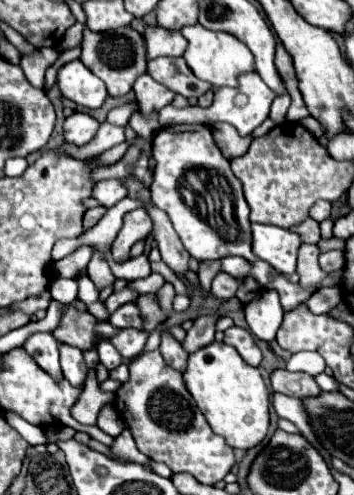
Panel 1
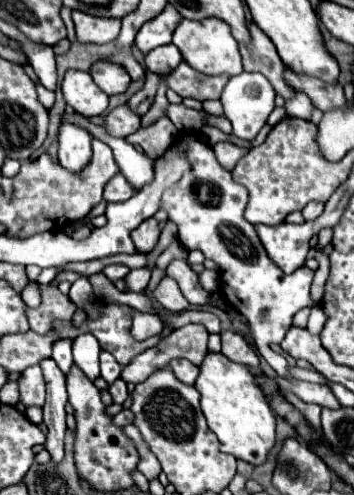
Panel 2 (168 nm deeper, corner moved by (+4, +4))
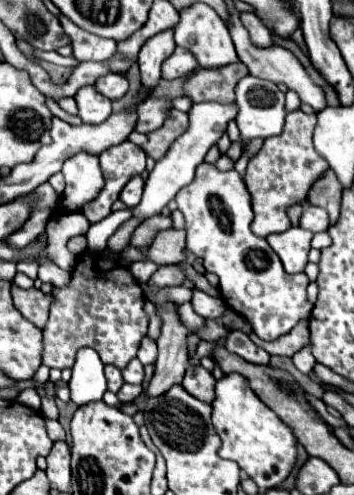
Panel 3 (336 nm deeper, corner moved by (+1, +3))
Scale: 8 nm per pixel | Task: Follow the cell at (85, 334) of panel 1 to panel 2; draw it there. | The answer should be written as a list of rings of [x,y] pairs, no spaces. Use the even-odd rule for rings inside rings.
[[[42,285],[42,303],[36,309],[26,309],[30,329],[38,335],[52,333],[54,321],[72,321],[76,305],[70,301],[68,295],[62,295],[58,287]]]

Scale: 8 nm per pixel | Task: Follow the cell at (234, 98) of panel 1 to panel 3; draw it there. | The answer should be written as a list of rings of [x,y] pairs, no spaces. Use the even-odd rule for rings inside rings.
[[[247,76],[243,78],[237,88],[237,106],[239,106],[239,114],[237,114],[237,126],[241,130],[239,142],[234,142],[229,147],[226,155],[236,162],[241,156],[243,146],[253,138],[269,138],[269,136],[277,136],[283,130],[285,124],[285,94],[269,80],[263,78],[255,78],[255,76]]]

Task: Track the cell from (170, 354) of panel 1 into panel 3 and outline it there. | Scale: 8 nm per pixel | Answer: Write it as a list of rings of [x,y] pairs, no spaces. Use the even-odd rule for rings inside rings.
[[[189,366],[181,386],[201,402],[211,404],[215,400],[215,378],[203,366],[197,366],[197,368]]]

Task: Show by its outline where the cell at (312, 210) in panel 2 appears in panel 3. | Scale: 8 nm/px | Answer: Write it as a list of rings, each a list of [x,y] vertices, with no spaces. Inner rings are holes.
[[[305,206],[303,210],[303,216],[301,216],[301,222],[299,222],[301,228],[317,234],[317,232],[323,232],[329,228],[329,214],[323,210],[323,208],[313,208],[313,206]]]

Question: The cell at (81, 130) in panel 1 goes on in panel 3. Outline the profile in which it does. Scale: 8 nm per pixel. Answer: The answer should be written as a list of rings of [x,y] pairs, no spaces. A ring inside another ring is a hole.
[[[87,152],[71,156],[63,164],[63,176],[65,176],[65,190],[61,196],[63,212],[81,212],[85,204],[93,202],[99,196],[105,184],[99,168],[99,158],[89,156]]]

